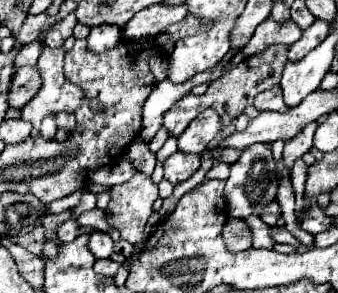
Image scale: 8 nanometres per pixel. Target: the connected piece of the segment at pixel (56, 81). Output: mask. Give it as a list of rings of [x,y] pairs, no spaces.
[[[46,45],[42,47],[36,65],[42,77],[42,87],[38,89],[36,97],[22,107],[22,119],[30,121],[34,129],[40,129],[42,119],[48,115],[56,115],[62,111],[74,113],[84,99],[84,91],[64,77],[62,71],[64,53],[66,53],[64,47],[58,49],[50,49]]]

